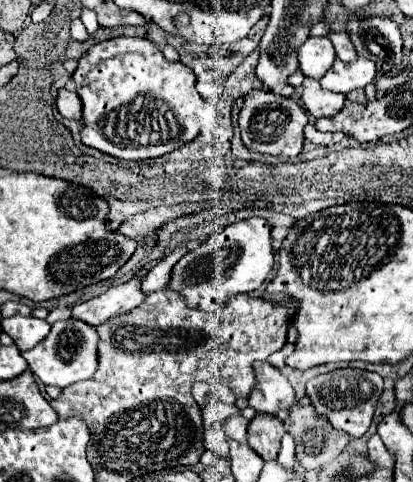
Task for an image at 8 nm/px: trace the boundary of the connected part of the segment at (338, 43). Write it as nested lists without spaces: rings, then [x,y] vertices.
[[[329,32],[329,38],[335,46],[335,52],[337,52],[339,60],[351,62],[351,60],[357,58],[357,50],[355,50],[355,46],[351,42],[351,36],[347,32]]]

